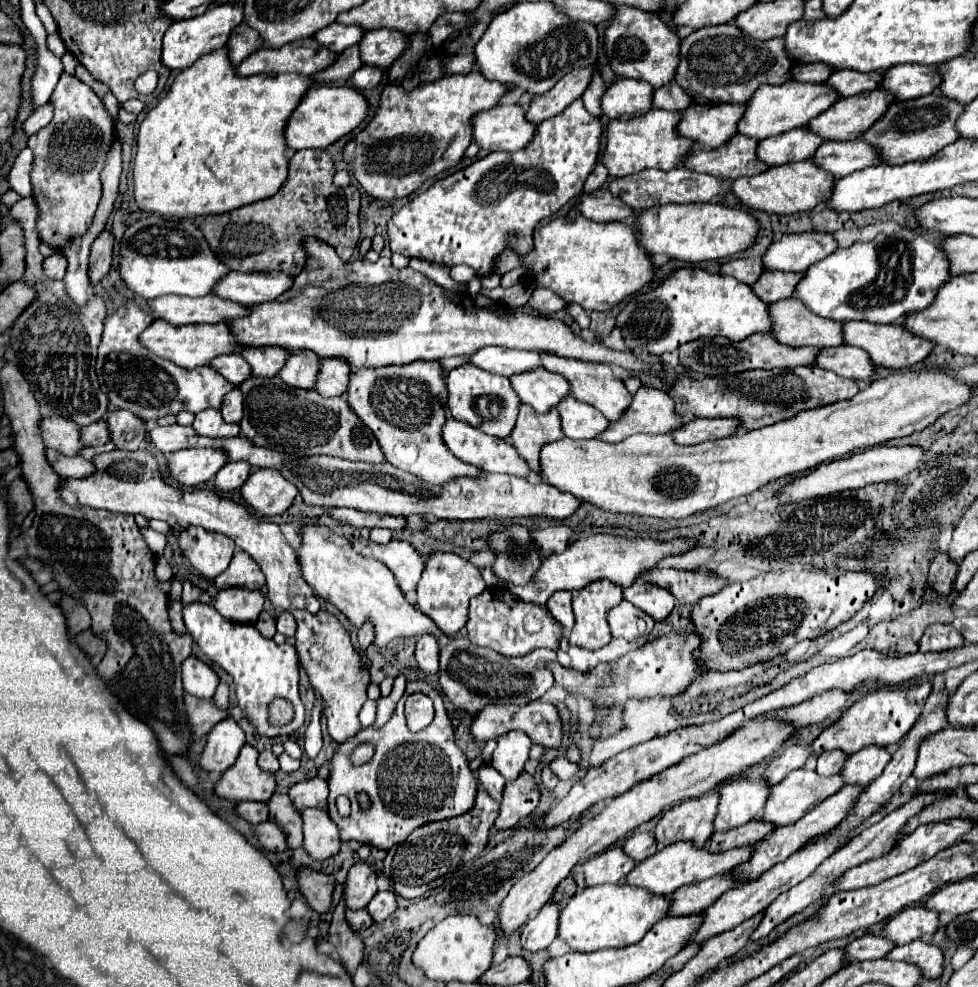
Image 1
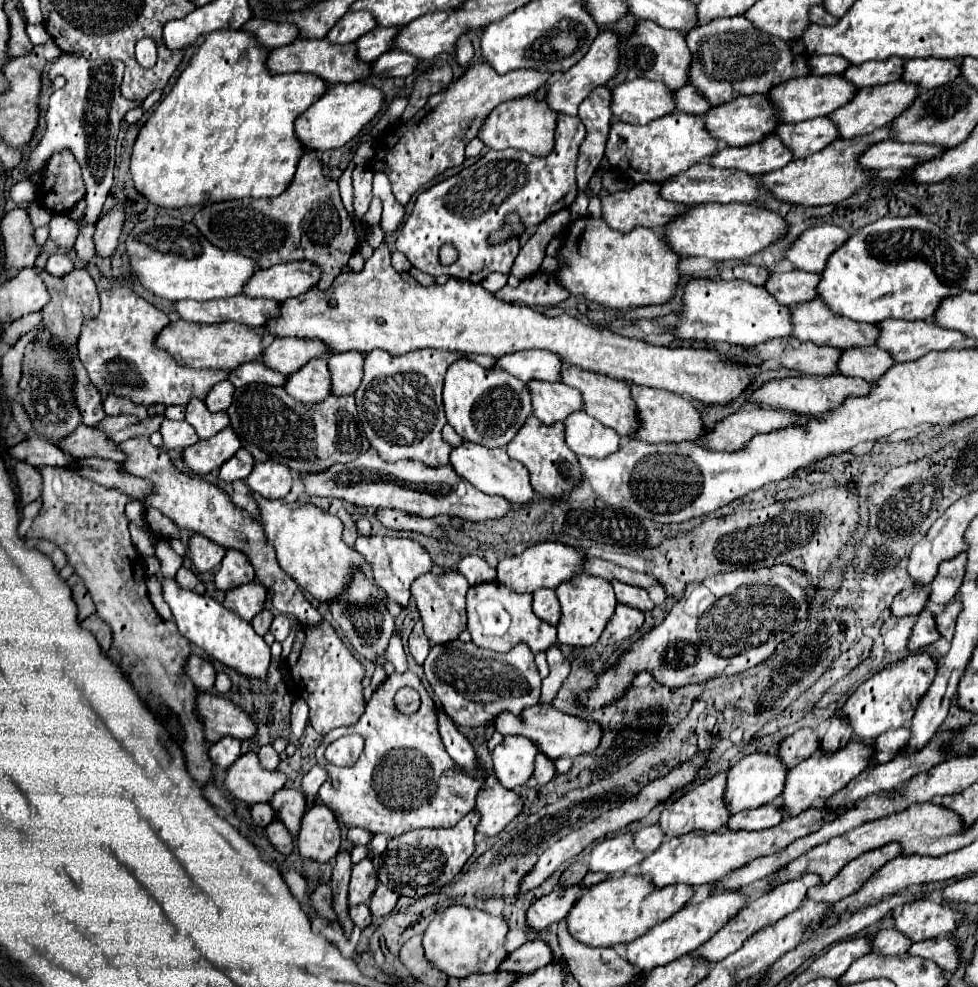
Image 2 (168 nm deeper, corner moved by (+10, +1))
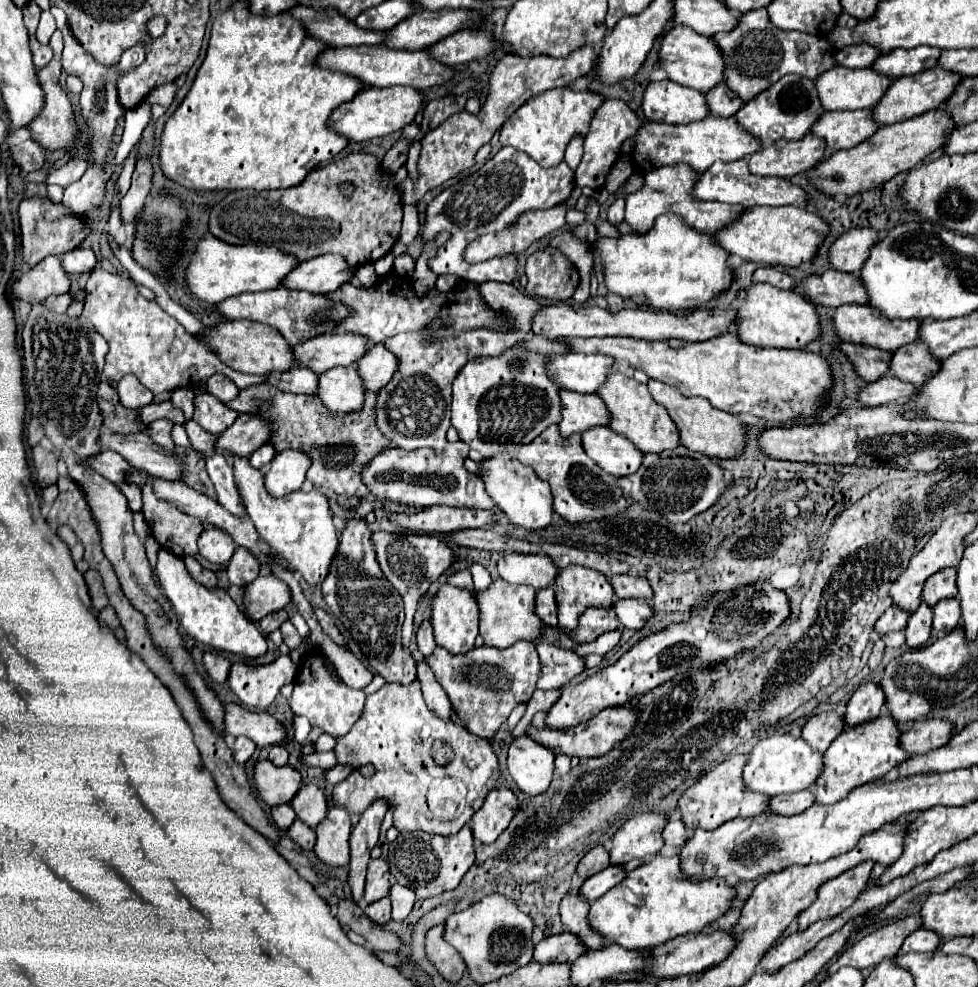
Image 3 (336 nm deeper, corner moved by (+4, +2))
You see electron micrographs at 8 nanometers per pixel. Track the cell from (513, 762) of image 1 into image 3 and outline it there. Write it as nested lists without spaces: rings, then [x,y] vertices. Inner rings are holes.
[[[528,736],[516,738],[508,748],[508,772],[526,794],[540,794],[548,788],[554,772],[554,752]]]

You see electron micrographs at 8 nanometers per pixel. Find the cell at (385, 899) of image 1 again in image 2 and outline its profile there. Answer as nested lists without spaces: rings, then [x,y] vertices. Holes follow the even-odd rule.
[[[378,885],[378,889],[374,891],[372,899],[368,901],[368,907],[372,911],[372,917],[374,919],[380,919],[380,917],[386,917],[392,913],[392,909],[396,907],[396,901],[398,901],[398,893],[394,893],[392,889],[384,887],[384,885]]]

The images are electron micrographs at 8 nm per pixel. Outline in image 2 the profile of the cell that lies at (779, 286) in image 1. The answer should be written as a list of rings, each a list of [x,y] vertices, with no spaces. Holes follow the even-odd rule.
[[[790,271],[790,273],[772,273],[770,281],[766,281],[766,291],[776,297],[782,305],[798,305],[804,301],[816,299],[816,287],[820,283],[818,273],[808,271]]]

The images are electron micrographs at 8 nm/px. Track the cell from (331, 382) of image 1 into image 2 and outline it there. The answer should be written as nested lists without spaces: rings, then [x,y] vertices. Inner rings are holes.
[[[356,351],[348,353],[334,353],[334,357],[328,359],[330,373],[332,373],[332,393],[334,395],[350,395],[354,389],[360,387],[360,381],[364,377],[364,355]]]

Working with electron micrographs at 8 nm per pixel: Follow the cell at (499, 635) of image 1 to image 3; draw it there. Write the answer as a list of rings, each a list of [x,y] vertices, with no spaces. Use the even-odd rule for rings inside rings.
[[[494,580],[486,590],[478,592],[480,606],[480,636],[486,646],[508,648],[516,640],[538,640],[544,630],[544,622],[536,616],[536,590],[528,586],[514,586],[504,580]]]

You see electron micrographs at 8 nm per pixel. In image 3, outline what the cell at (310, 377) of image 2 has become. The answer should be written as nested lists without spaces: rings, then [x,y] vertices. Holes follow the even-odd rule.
[[[340,366],[320,374],[316,396],[332,412],[360,410],[364,402],[364,388],[356,366]]]

